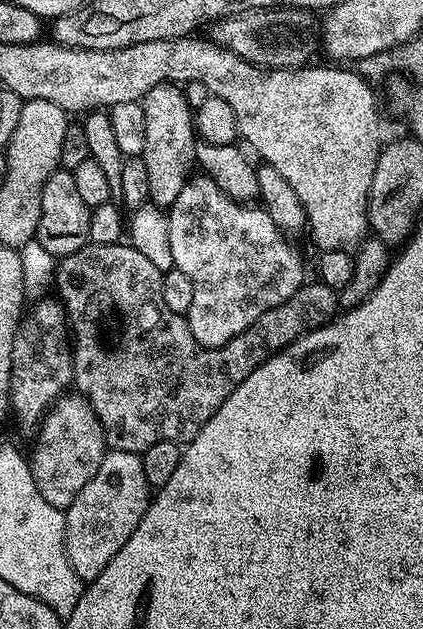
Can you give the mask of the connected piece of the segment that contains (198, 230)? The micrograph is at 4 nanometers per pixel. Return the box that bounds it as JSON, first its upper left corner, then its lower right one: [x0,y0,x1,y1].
[166,175,305,349]

